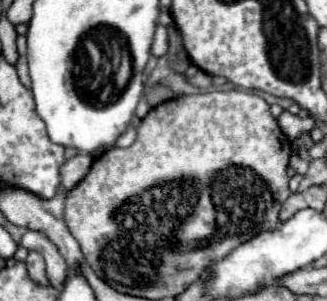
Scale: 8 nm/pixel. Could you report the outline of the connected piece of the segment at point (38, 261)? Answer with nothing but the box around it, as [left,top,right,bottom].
[25,251,47,283]

